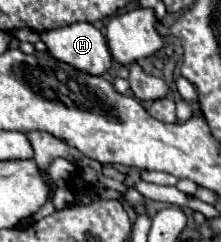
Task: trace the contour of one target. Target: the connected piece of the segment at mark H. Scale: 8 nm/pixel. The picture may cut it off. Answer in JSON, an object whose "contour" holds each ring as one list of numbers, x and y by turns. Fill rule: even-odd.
{"contour":[[74,23,62,29,44,31,40,39,54,59,72,65,78,71,102,75,112,65,104,35,90,23]]}

